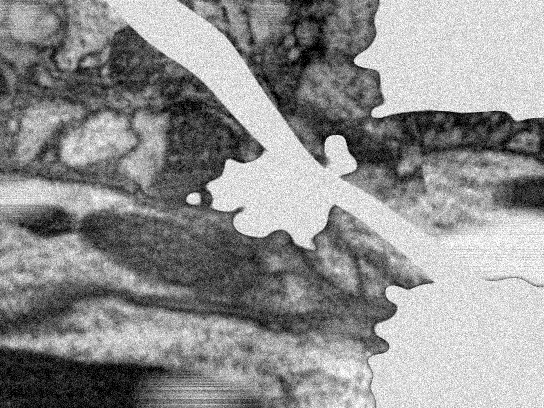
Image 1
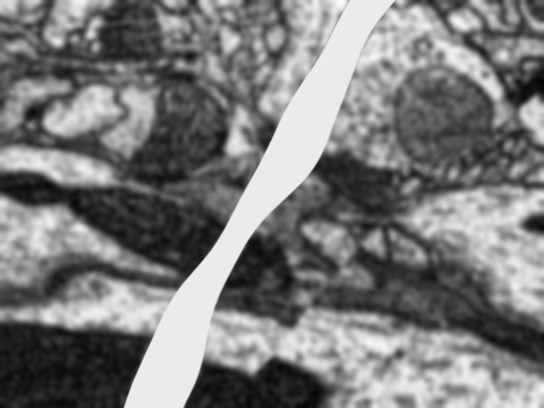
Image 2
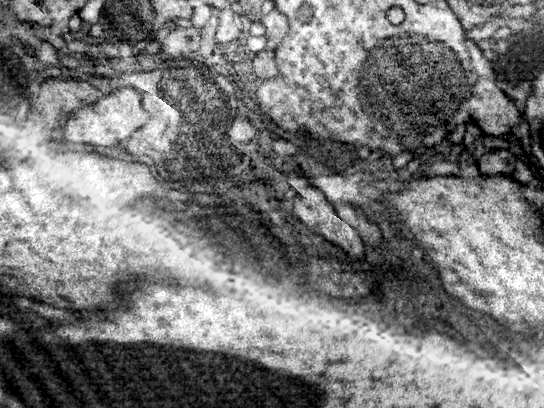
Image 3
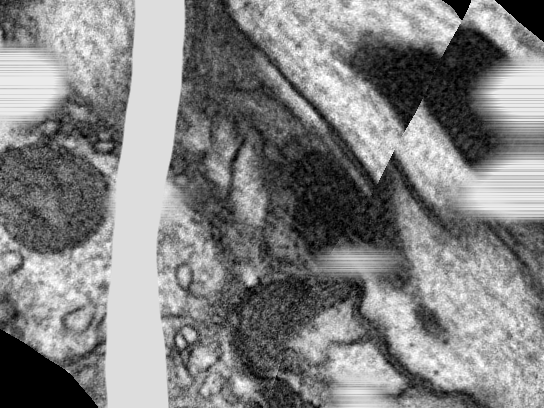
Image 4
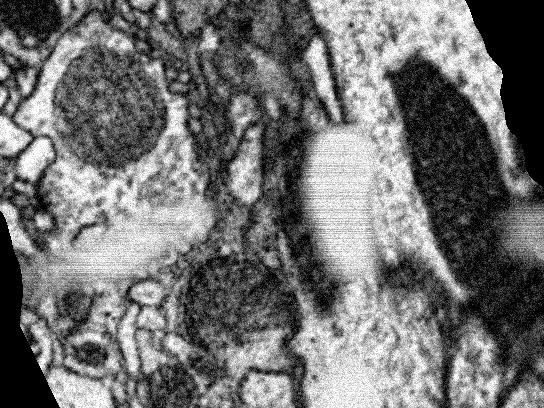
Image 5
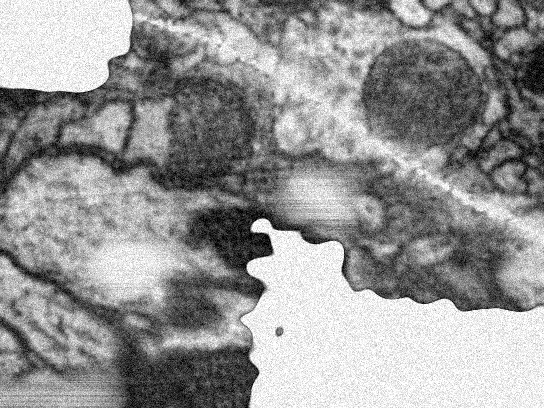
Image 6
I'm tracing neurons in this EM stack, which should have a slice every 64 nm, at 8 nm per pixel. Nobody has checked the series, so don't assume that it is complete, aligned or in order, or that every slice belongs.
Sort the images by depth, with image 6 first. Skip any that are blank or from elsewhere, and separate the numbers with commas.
6, 5, 4, 3, 2, 1

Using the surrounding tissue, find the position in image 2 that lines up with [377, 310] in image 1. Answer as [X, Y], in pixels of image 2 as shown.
[409, 284]

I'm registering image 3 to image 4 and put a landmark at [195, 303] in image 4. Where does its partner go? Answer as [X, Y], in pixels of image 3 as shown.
[267, 72]

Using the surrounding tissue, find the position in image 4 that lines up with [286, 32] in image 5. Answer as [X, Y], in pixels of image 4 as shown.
[229, 58]

